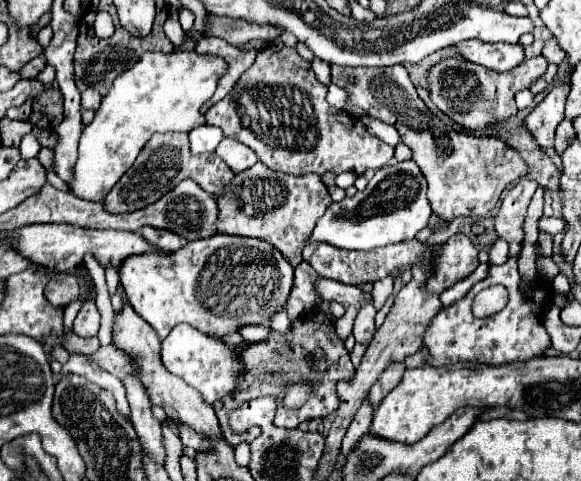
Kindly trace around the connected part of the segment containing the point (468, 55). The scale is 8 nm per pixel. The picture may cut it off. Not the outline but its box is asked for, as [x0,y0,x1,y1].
[455,39,523,71]

